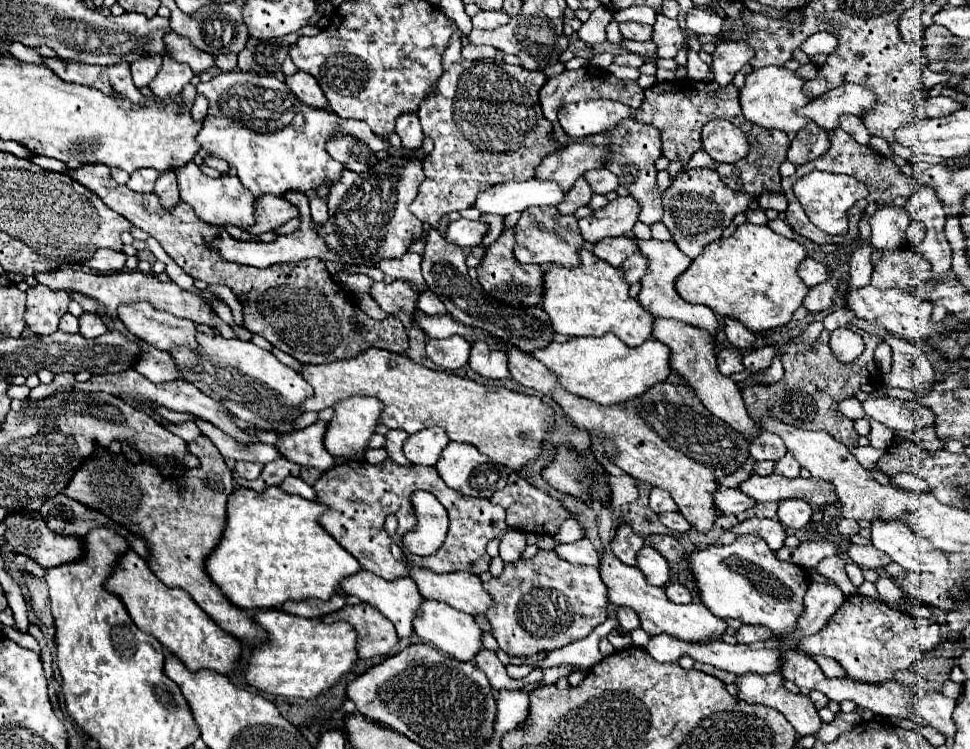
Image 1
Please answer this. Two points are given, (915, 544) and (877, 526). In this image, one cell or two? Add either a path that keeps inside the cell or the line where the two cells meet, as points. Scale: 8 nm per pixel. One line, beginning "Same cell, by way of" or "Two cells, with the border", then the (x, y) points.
Same cell, by way of (895, 535)

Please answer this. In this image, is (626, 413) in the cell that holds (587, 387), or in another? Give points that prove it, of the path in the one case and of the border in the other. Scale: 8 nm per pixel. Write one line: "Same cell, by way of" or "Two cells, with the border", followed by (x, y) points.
Two cells, with the border (551, 372), (562, 384), (563, 390), (569, 391), (579, 398), (589, 399), (605, 406), (622, 404), (635, 399), (647, 393), (654, 385)

